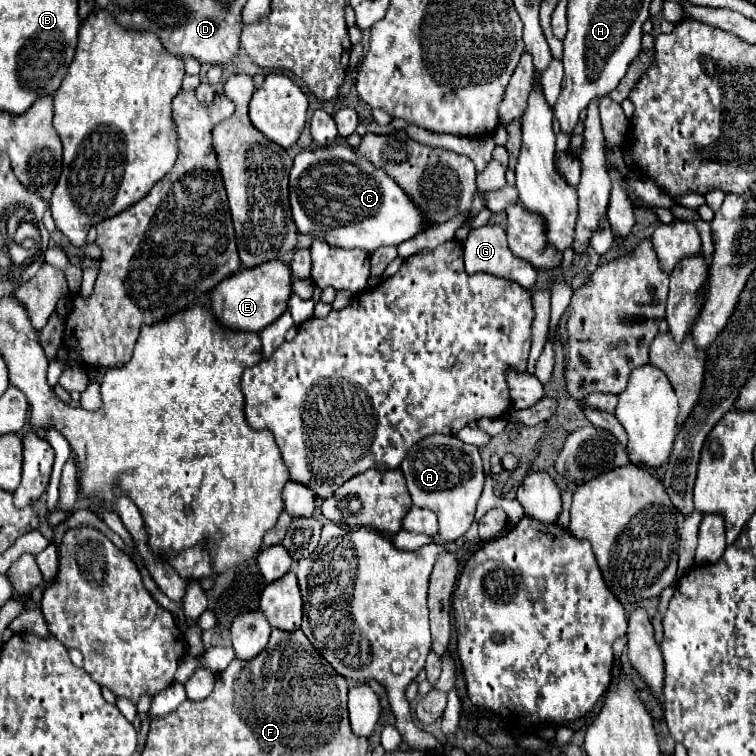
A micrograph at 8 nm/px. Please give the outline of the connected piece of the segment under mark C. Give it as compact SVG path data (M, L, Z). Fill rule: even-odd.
M344 144L306 150L294 158L290 172L290 204L298 232L326 240L330 246L362 248L366 252L374 252L380 246L398 246L422 232L428 222L412 198L408 198L396 180L392 180L392 176L380 168L374 168L366 156L360 156L354 148Z

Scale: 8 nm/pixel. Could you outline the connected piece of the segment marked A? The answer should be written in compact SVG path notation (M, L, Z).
M426 436L408 450L400 470L406 478L412 502L420 508L432 510L438 516L440 538L444 542L458 540L474 520L476 502L484 486L482 460L478 448L460 442L456 436Z

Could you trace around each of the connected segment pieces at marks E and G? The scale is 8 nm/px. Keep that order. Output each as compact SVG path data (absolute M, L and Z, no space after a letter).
M270 260L254 268L240 268L240 272L224 278L212 292L212 312L224 328L242 332L262 332L268 324L278 320L288 310L288 296L292 296L292 270L282 260Z
M486 224L482 228L472 230L462 246L464 246L464 264L468 274L486 272L492 276L514 280L522 288L532 288L536 284L536 268L532 268L532 264L528 264L526 260L516 260L516 256L512 256L512 250L508 248L506 242L506 230L500 224Z

